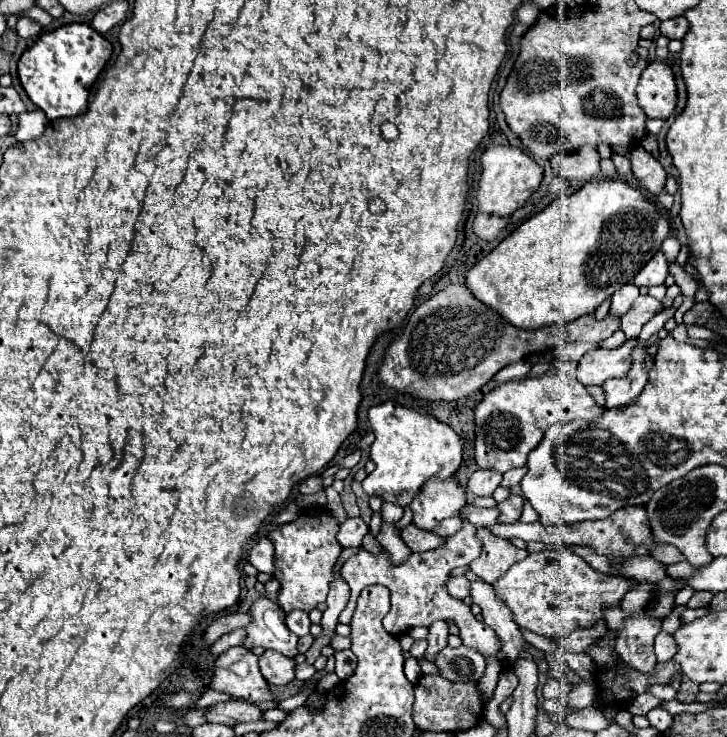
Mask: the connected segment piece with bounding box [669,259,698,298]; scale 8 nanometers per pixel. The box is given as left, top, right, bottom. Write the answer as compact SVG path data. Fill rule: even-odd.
M676 259L669 264L669 272L674 276L675 284L684 296L695 297L698 290L697 282L683 270Z

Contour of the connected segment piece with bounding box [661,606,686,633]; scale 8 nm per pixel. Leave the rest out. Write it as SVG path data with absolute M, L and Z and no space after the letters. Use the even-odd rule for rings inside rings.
M686 606L675 607L672 613L663 620L661 630L667 633L674 633L682 624L679 620L679 615L685 609Z

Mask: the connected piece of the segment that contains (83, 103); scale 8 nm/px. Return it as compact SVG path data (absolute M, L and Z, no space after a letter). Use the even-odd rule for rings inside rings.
M69 24L45 32L19 60L19 80L31 102L41 108L49 120L79 116L87 110L89 90L105 68L113 46L87 24Z

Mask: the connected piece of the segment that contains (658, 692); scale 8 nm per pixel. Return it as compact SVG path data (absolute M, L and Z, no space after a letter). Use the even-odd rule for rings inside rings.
M653 685L649 688L648 693L661 700L669 701L675 699L677 691L669 685Z

